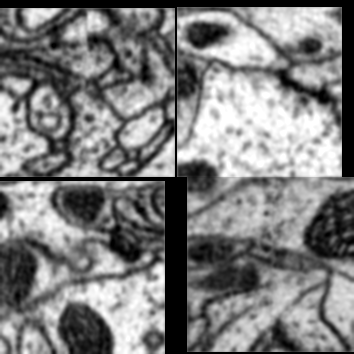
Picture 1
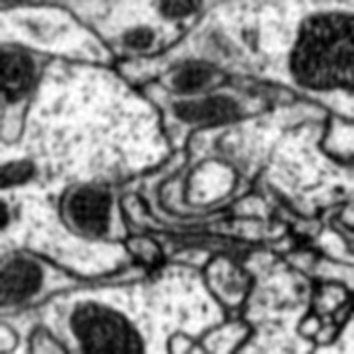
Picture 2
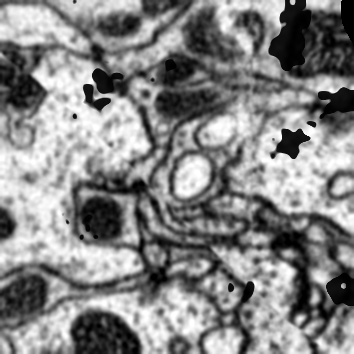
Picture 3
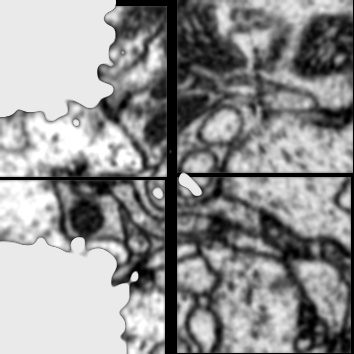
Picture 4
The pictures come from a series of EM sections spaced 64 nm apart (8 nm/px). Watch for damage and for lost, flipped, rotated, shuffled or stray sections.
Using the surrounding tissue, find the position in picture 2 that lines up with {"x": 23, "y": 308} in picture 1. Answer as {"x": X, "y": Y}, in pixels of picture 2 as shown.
{"x": 29, "y": 299}

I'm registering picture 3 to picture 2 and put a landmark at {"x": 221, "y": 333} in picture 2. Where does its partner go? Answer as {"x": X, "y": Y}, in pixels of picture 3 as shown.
{"x": 226, "y": 338}

